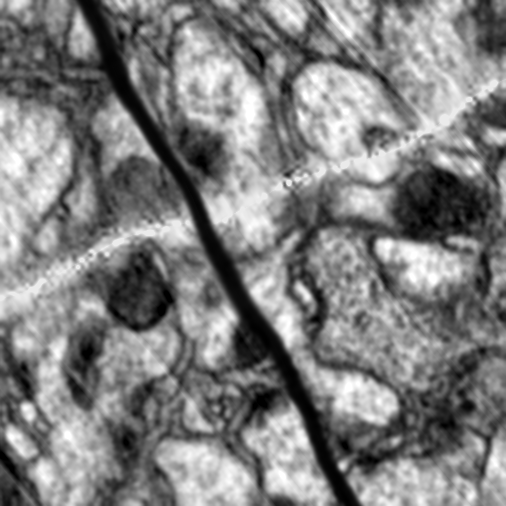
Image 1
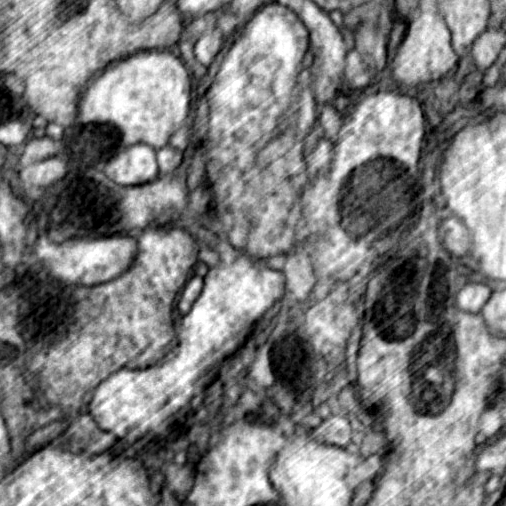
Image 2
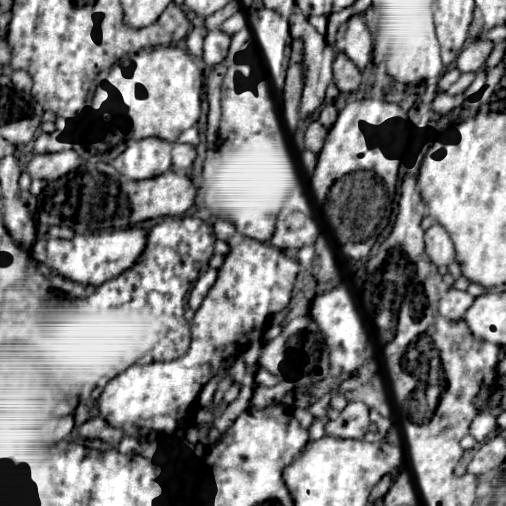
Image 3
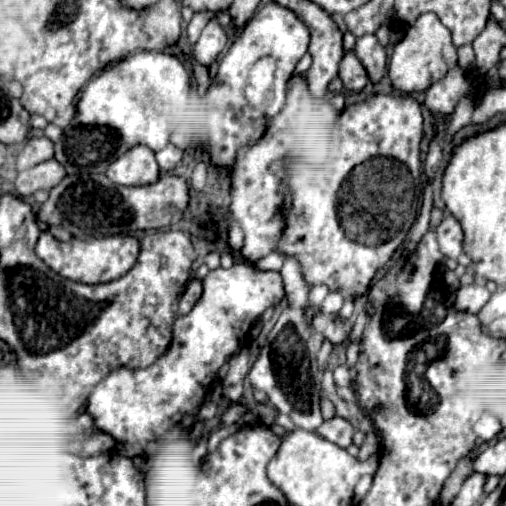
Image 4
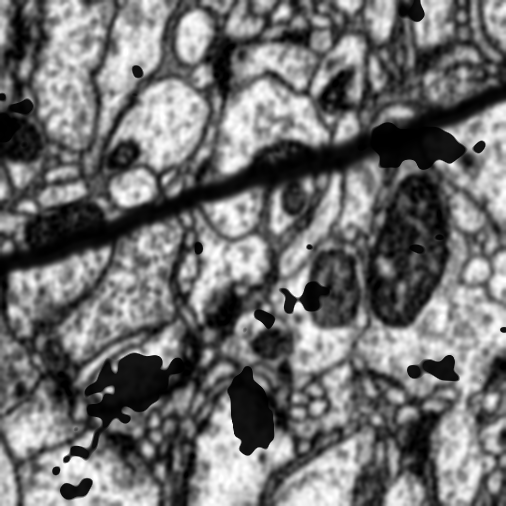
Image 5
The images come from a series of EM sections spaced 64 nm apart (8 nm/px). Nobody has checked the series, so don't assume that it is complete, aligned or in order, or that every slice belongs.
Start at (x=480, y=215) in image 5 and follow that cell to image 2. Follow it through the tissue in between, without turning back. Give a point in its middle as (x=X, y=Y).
(x=451, y=233)

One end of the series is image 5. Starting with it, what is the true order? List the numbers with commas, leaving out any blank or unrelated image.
5, 1, 3, 2, 4

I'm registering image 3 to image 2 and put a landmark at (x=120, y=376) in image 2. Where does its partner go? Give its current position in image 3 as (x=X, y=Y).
(x=128, y=372)

